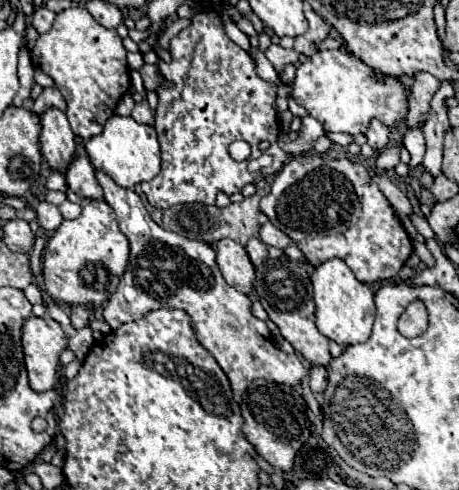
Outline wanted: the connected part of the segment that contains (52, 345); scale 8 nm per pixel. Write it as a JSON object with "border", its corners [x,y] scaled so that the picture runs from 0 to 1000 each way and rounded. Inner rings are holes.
{"border":[[[109,645],[61,649],[52,661],[48,706],[65,788],[78,800],[100,800],[122,780],[131,722],[148,710],[148,690],[135,665]]]}

